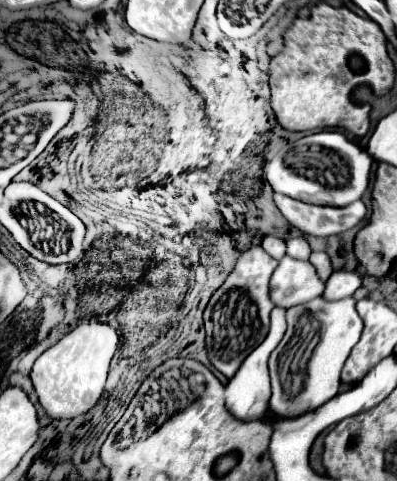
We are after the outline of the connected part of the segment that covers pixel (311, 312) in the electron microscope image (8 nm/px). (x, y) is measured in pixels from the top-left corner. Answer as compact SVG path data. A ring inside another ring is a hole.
M315 297L309 303L303 305L295 305L287 309L287 333L283 337L283 341L279 343L279 347L271 353L269 357L269 371L271 371L271 387L273 387L273 397L271 397L271 411L279 417L299 417L307 411L315 411L317 407L321 407L323 403L327 403L329 399L333 399L339 393L339 385L341 385L341 369L353 349L353 345L359 341L363 331L363 321L359 317L359 313L355 311L355 299L339 299L339 301L325 301L323 297ZM303 325L309 325L309 329L317 329L319 333L319 341L317 347L313 349L313 355L309 359L307 365L307 377L303 383L303 389L299 395L289 397L283 391L283 385L279 381L279 355L285 349L285 345L289 343L289 339L293 337L295 329Z

